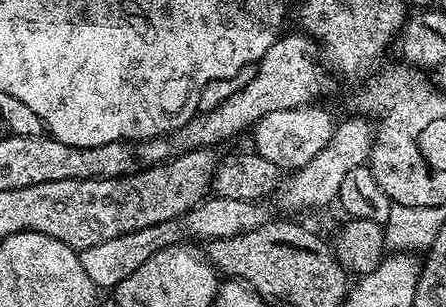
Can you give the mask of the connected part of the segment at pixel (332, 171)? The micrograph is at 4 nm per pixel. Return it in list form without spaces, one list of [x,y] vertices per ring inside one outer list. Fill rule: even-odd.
[[[352,115],[345,122],[338,124],[333,130],[331,139],[311,163],[292,170],[284,178],[282,187],[278,192],[282,205],[297,213],[300,209],[321,209],[324,205],[333,205],[339,195],[339,186],[343,184],[343,178],[354,167],[366,164],[369,160],[369,152],[373,149],[373,134],[375,125],[368,116]]]

